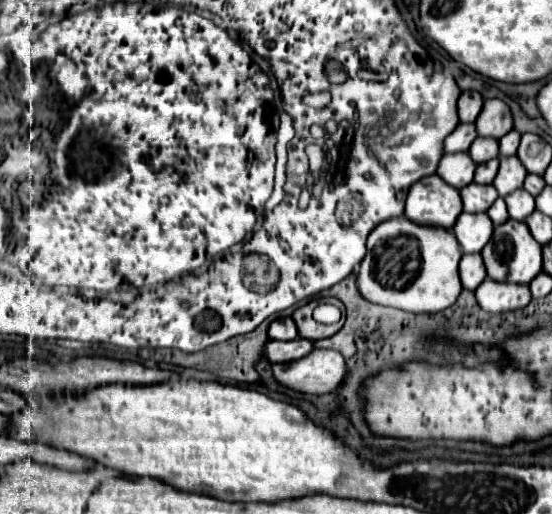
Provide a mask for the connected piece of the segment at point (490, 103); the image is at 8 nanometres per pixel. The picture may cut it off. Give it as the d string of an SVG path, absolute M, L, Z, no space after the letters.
M489 98L489 100L485 100L483 110L481 110L479 118L475 120L475 124L477 124L479 136L501 138L503 134L507 134L513 128L513 116L511 116L509 106L503 100Z

